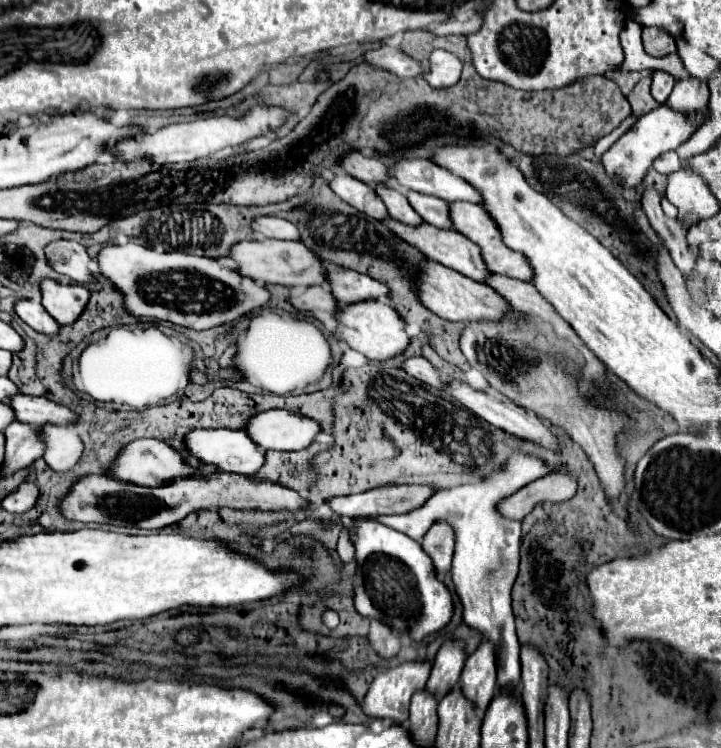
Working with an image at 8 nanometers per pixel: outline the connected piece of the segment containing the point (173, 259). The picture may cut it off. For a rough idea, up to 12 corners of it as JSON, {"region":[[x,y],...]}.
{"region":[[106,245],[130,315],[194,331],[270,301],[214,259]]}

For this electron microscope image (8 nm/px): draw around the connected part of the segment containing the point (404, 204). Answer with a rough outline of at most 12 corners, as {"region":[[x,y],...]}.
{"region":[[378,183],[374,191],[390,217],[418,225],[418,213],[394,185]]}

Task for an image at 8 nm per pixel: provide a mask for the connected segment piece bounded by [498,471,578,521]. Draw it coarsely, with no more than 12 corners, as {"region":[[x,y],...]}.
{"region":[[556,471],[532,481],[498,507],[522,521],[538,503],[574,497],[574,475]]}

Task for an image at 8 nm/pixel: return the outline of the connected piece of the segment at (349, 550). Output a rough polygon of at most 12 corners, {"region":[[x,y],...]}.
{"region":[[346,527],[340,533],[336,553],[344,565],[354,557],[352,541],[346,537]]}

